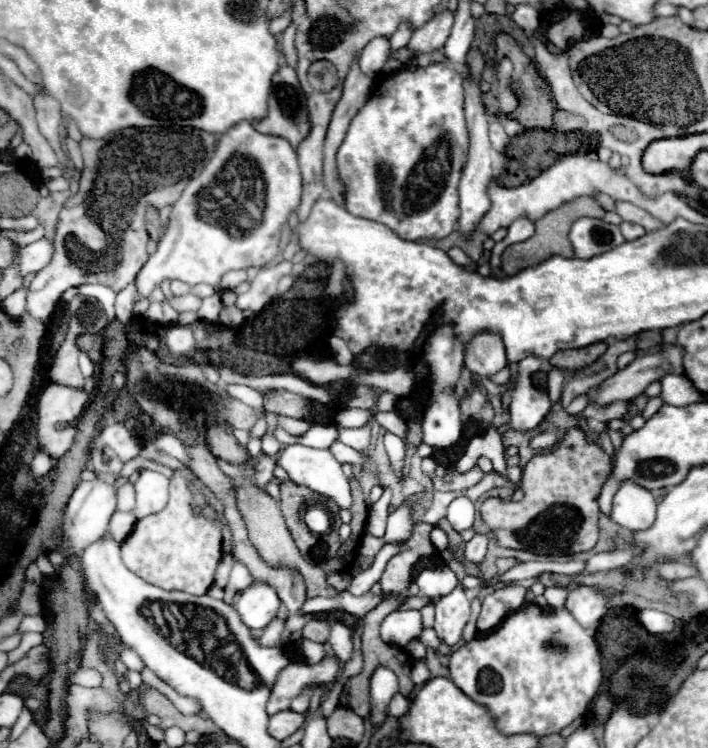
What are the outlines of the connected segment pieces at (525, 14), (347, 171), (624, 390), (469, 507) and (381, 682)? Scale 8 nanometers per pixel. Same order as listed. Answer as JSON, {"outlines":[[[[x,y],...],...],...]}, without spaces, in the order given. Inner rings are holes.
{"outlines":[[[[525,4],[517,6],[511,18],[515,20],[515,24],[523,30],[523,34],[527,38],[531,38],[535,34],[537,26],[539,26],[539,12],[535,8],[531,8],[531,6],[525,6]]],[[[429,64],[415,72],[399,70],[385,74],[367,104],[353,118],[347,136],[337,152],[339,176],[345,184],[345,208],[353,216],[369,218],[389,226],[403,240],[445,238],[459,218],[457,184],[467,158],[467,128],[463,114],[461,76],[443,64]]],[[[663,346],[659,352],[651,354],[651,356],[643,356],[643,358],[635,358],[625,370],[619,370],[615,376],[607,378],[605,382],[589,388],[585,392],[589,404],[593,406],[609,406],[613,402],[631,402],[633,398],[637,398],[639,394],[643,394],[643,390],[655,382],[661,380],[665,374],[683,374],[683,350],[679,350],[679,346]]],[[[459,496],[459,504],[449,504],[447,520],[457,532],[471,528],[473,516],[475,516],[475,508],[473,508],[473,502],[467,496]]],[[[379,668],[371,678],[371,720],[375,726],[379,726],[387,718],[387,704],[393,698],[393,694],[399,692],[399,682],[395,672],[389,668]]]]}

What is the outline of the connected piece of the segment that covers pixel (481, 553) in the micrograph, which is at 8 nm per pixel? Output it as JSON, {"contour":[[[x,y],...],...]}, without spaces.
{"contour":[[[475,534],[467,544],[465,544],[465,560],[473,564],[481,564],[487,554],[487,536],[485,534]]]}

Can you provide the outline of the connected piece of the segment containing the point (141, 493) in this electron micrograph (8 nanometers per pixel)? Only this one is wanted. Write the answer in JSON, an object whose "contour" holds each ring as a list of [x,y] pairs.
{"contour":[[[143,470],[139,480],[135,482],[135,490],[137,490],[137,504],[133,514],[137,518],[145,518],[165,508],[169,498],[169,478],[153,470]]]}

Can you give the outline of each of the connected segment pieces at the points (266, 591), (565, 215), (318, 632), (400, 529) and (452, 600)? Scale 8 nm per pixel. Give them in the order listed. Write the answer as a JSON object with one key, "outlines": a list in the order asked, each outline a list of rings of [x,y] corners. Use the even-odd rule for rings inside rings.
{"outlines":[[[[255,582],[239,592],[239,598],[235,602],[235,608],[239,610],[243,622],[255,630],[265,628],[277,616],[279,606],[281,600],[275,588],[263,582]]],[[[581,196],[581,198],[575,198],[571,202],[565,202],[563,206],[547,212],[543,218],[539,218],[535,222],[535,234],[525,240],[525,242],[517,242],[517,244],[511,244],[505,248],[505,252],[501,254],[501,270],[507,274],[507,276],[513,276],[515,272],[527,268],[527,266],[535,266],[555,254],[563,256],[563,258],[573,258],[573,246],[569,242],[569,230],[571,230],[571,222],[575,222],[575,218],[581,218],[581,216],[591,216],[591,218],[603,218],[605,210],[595,202],[595,198],[591,196]]],[[[319,618],[309,620],[303,626],[303,638],[313,640],[313,642],[319,642],[319,644],[325,644],[327,638],[329,638],[329,624],[325,620],[319,620]]],[[[409,504],[399,506],[395,512],[389,514],[387,520],[387,532],[383,536],[385,542],[401,542],[411,536],[411,526],[415,526]]],[[[455,588],[451,594],[435,602],[435,632],[447,646],[455,646],[461,640],[461,632],[471,616],[471,602],[463,588]]]]}

